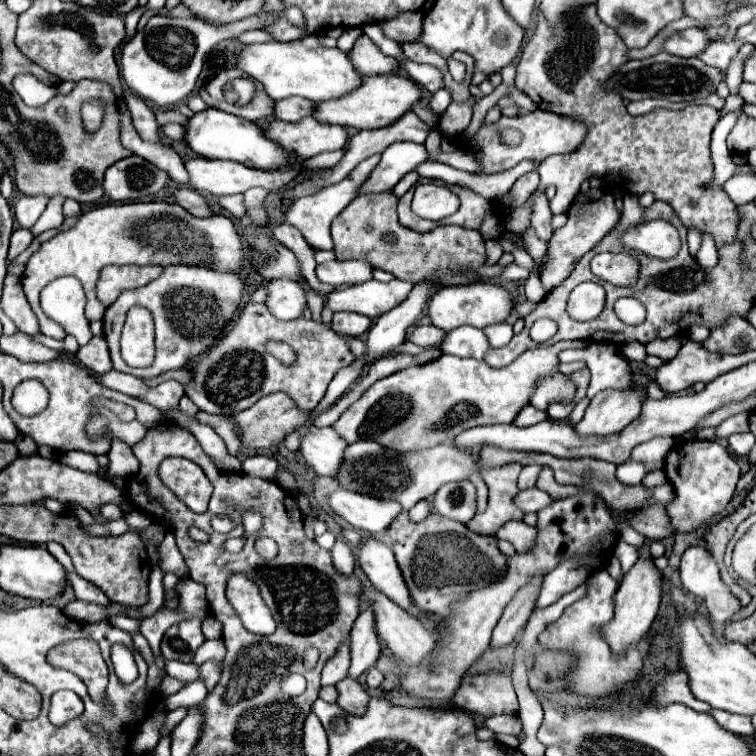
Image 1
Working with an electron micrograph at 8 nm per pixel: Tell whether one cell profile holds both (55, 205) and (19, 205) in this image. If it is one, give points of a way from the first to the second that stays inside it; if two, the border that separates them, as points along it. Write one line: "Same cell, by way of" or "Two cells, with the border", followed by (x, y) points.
Two cells, with the border (30, 229), (38, 221), (38, 218), (40, 218), (40, 216), (44, 213), (44, 210), (47, 208), (49, 199)

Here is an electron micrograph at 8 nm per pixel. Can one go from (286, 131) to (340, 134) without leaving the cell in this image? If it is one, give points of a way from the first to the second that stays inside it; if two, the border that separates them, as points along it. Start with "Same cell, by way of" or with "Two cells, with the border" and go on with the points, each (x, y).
Same cell, by way of (313, 137)

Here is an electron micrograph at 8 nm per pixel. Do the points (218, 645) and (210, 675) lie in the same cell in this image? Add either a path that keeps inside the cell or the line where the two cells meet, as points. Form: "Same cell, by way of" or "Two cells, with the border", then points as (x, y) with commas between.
Two cells, with the border (200, 665), (204, 664), (204, 662), (207, 661), (214, 661), (217, 664), (217, 667), (221, 669)

